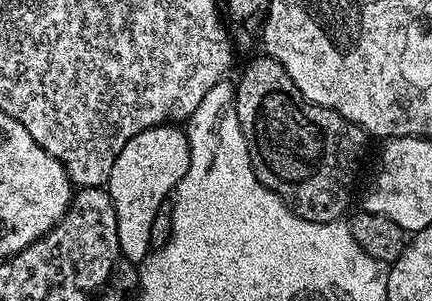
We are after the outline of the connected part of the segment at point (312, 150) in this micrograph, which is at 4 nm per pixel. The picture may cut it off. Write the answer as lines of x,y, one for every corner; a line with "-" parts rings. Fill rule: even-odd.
261,57
252,59
236,78
236,112
248,140
252,168
296,216
313,222
339,221
347,213
350,185
358,161
366,154
368,135
344,116
312,104
275,58

